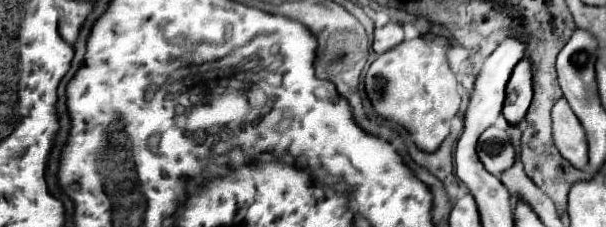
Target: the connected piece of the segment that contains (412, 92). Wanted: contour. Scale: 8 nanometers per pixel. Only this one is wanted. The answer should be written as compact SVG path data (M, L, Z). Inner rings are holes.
M414 38L378 56L364 78L364 90L378 116L406 128L412 142L424 152L436 152L450 134L452 118L460 106L458 80L446 60L446 38Z

